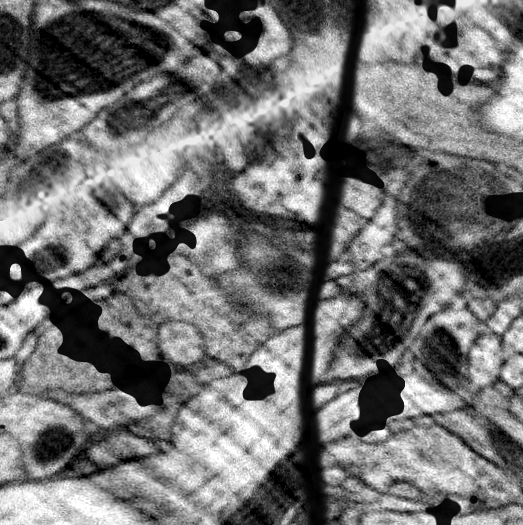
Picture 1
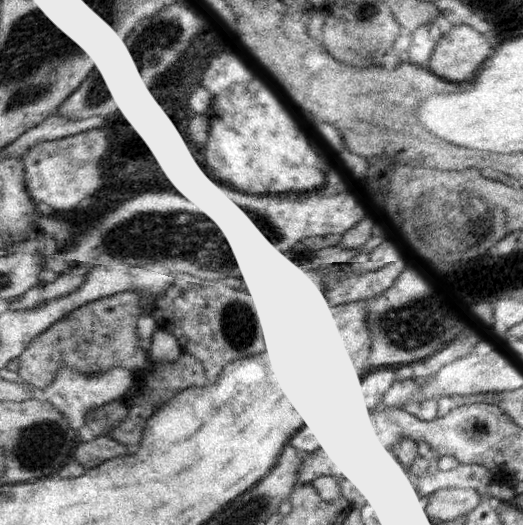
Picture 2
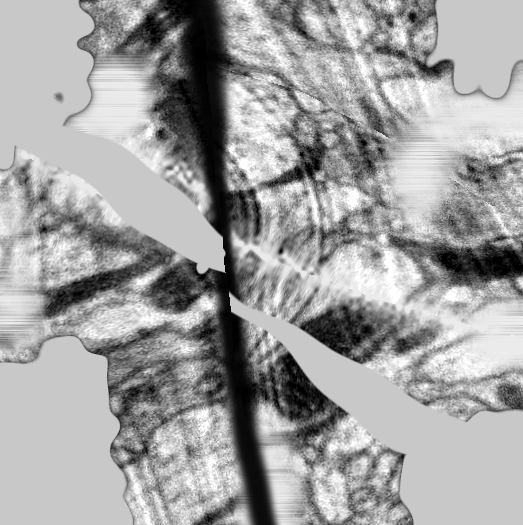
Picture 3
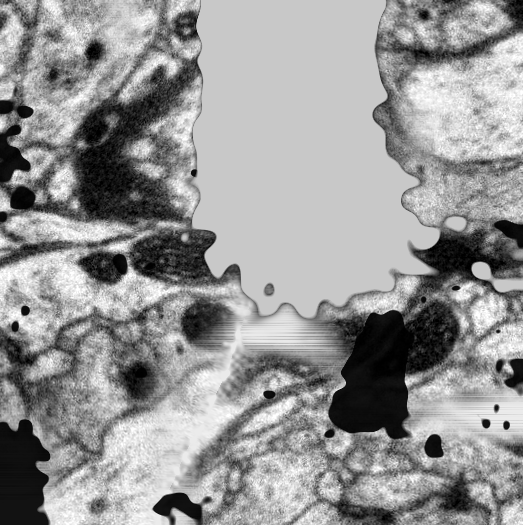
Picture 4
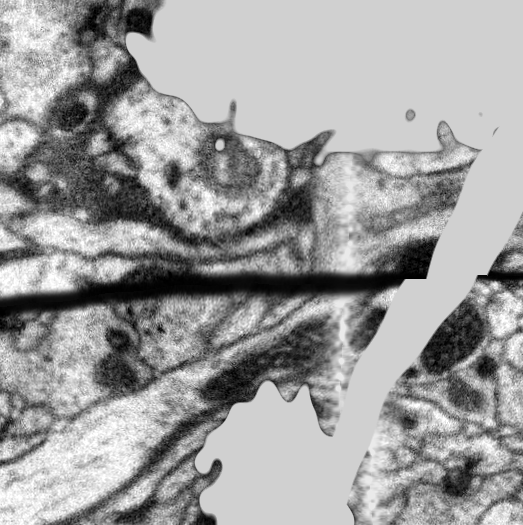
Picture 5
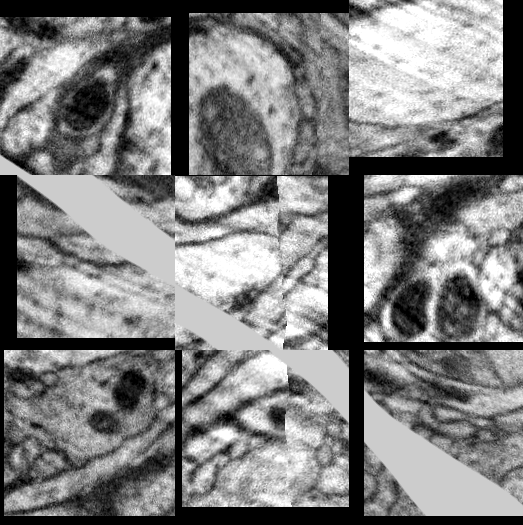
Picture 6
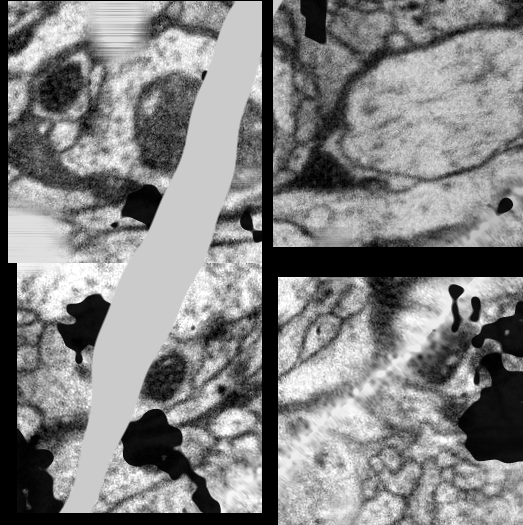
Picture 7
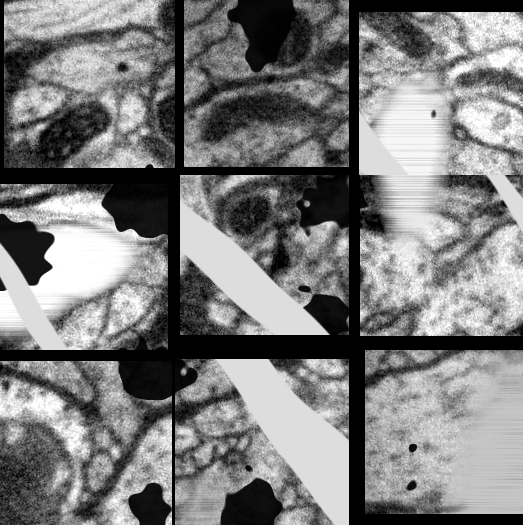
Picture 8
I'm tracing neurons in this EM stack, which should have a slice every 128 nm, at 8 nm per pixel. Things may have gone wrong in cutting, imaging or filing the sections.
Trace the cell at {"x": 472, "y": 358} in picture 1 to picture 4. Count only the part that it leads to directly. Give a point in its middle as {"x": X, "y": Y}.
{"x": 491, "y": 310}

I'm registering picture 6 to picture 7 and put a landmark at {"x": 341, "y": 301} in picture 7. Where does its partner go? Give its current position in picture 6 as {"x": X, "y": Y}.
{"x": 308, "y": 245}

